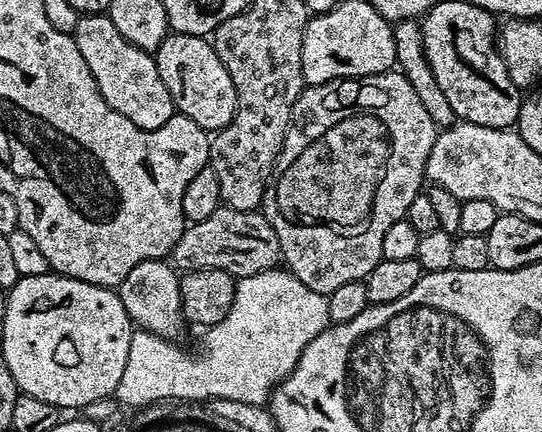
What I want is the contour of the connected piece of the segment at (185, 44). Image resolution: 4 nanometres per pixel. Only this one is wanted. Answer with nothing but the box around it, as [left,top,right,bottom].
[153,33,237,133]

